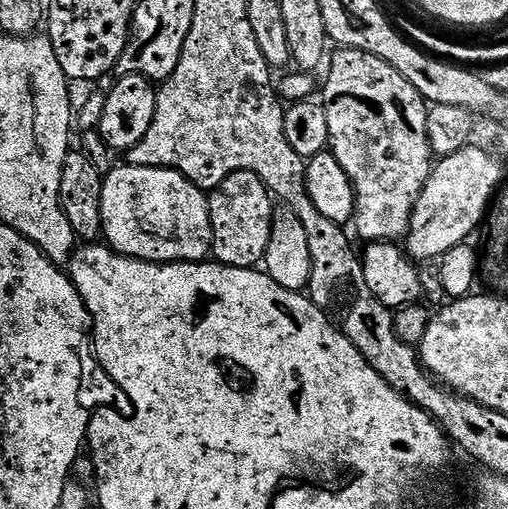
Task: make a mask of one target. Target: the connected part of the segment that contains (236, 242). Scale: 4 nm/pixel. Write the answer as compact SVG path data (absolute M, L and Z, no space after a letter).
M252 170L233 172L210 191L211 237L209 245L215 249L214 257L224 266L236 266L250 270L258 267L266 259L271 243L271 231L275 210L271 207L268 183Z

